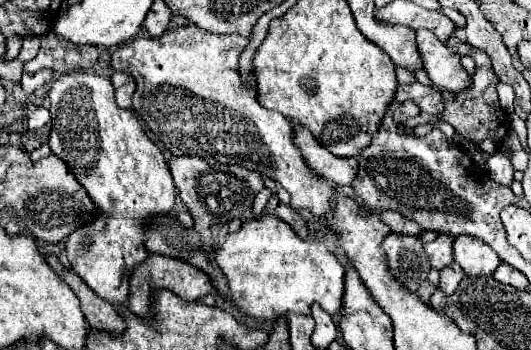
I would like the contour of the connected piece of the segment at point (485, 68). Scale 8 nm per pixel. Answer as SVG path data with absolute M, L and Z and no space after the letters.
M454 36L446 42L446 46L450 50L454 50L456 54L460 54L460 56L470 56L476 62L476 72L472 76L470 88L466 88L464 92L442 92L444 102L442 120L452 124L454 130L460 136L464 136L466 140L472 140L472 142L482 142L486 138L490 138L492 142L502 140L502 136L506 136L506 114L498 106L498 92L496 92L498 78L496 78L496 74L492 70L488 54L484 50L472 48L468 42L458 42Z

